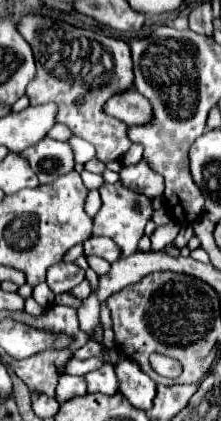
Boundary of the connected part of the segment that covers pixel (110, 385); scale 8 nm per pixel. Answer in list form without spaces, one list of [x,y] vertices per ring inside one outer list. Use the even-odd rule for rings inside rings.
[[[106,364],[94,372],[84,374],[86,386],[88,386],[88,394],[92,392],[100,392],[100,394],[116,394],[116,374],[112,372],[112,364]]]

